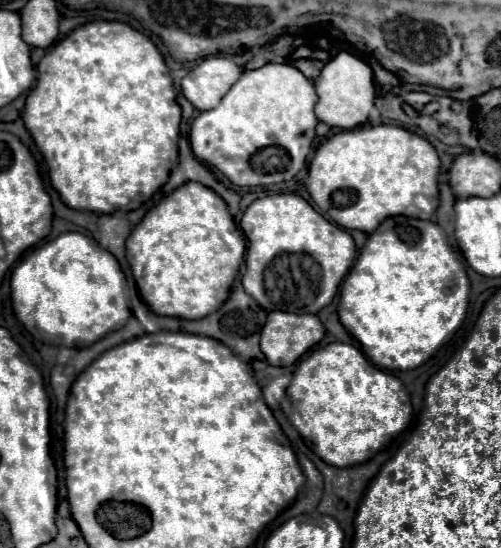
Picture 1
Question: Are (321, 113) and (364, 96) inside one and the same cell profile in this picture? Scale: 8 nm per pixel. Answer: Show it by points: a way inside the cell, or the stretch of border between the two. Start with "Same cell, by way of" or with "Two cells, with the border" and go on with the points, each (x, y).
Same cell, by way of (343, 107)

